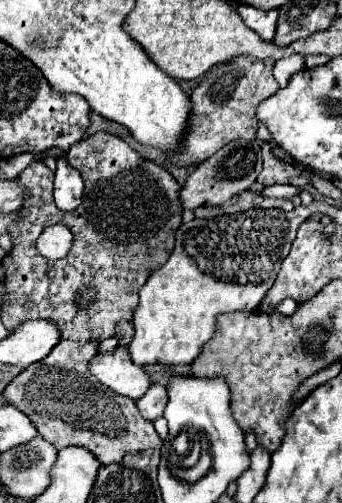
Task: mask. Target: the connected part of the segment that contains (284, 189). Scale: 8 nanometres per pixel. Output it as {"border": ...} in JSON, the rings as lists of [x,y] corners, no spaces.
{"border":[[[271,184],[271,186],[265,186],[261,194],[269,198],[293,198],[299,194],[299,188],[291,184]]]}

